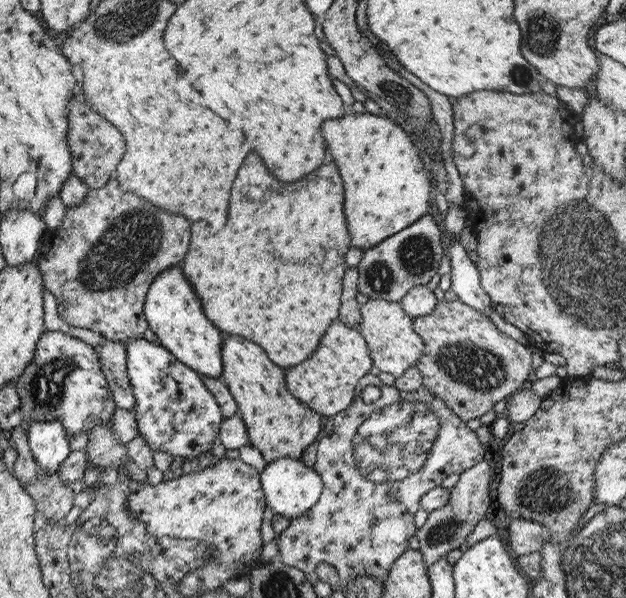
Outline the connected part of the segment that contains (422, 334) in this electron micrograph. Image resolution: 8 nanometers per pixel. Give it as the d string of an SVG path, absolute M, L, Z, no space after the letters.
M459 299L436 302L434 310L412 322L423 349L414 362L422 388L445 402L463 422L479 418L499 400L511 395L532 378L533 364L527 346L501 334L482 313L469 309Z

